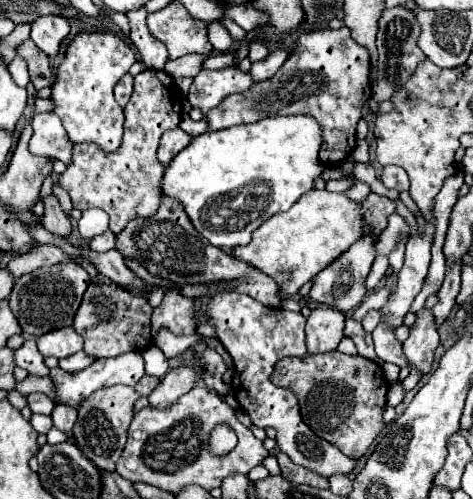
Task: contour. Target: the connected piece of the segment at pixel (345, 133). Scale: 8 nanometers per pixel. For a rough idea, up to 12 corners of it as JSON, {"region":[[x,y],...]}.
{"region":[[347,27],[299,37],[267,81],[209,111],[209,129],[309,113],[321,161],[345,161],[371,99]]}

